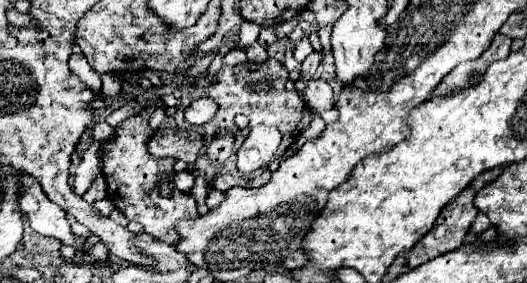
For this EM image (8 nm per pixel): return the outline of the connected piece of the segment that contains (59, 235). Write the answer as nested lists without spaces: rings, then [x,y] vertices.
[[[18,171],[16,179],[20,179],[20,187],[24,187],[24,195],[20,195],[20,209],[28,217],[30,227],[48,237],[60,239],[64,245],[72,245],[82,253],[84,241],[80,241],[72,231],[66,219],[66,211],[52,203],[44,191],[40,191],[40,183],[32,179],[32,175]]]

